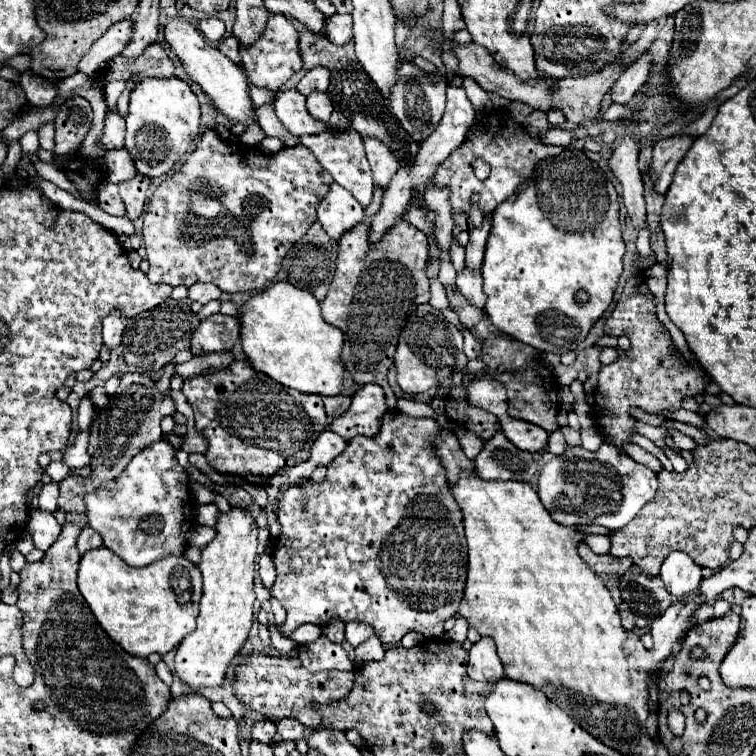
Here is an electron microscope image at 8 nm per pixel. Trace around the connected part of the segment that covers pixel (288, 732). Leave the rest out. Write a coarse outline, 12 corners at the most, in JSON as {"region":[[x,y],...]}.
{"region":[[294,718],[278,720],[282,740],[300,740],[304,726]]}

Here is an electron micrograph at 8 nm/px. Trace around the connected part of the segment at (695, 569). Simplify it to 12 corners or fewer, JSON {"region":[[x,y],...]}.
{"region":[[670,552],[660,578],[674,598],[698,590],[702,566]]}

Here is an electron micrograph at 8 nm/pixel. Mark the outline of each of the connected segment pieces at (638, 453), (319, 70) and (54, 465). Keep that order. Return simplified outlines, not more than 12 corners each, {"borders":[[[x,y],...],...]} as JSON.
{"borders":[[[634,443],[623,449],[636,462],[648,466],[656,474],[662,469],[660,461]],[[316,66],[306,72],[296,90],[308,92],[326,90],[330,70]],[[64,460],[52,461],[45,473],[57,483],[71,472]]]}

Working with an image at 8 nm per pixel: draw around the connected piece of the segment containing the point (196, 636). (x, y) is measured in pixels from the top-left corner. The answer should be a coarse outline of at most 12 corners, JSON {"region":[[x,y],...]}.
{"region":[[218,516],[176,676],[224,684],[254,620],[256,522]]}

